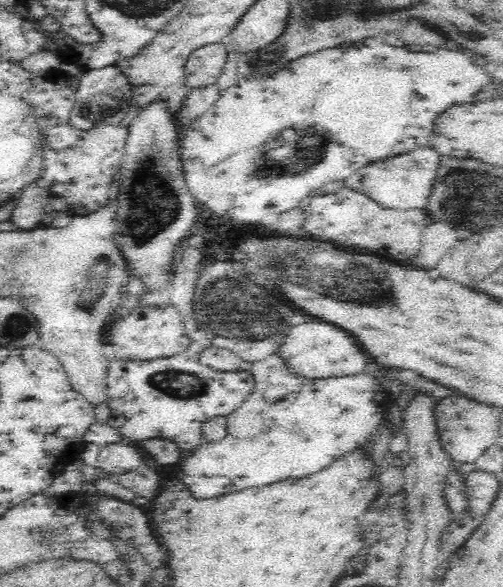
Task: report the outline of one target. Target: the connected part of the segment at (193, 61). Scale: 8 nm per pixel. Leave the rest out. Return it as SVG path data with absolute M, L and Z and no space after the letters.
M220 43L203 46L195 50L185 62L185 73L193 86L217 82L226 62L226 49Z

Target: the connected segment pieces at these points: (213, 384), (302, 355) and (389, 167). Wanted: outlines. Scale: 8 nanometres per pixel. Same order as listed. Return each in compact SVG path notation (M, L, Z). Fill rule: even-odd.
M196 333L191 345L177 355L158 357L154 360L134 360L134 362L114 360L110 364L106 400L103 406L104 414L108 416L108 418L104 418L106 424L110 424L112 428L116 429L126 442L128 440L146 442L150 438L160 438L170 439L185 454L197 449L207 440L204 434L205 429L202 428L204 422L208 422L210 418L218 416L218 414L229 414L236 410L257 387L257 383L246 373L224 373L206 363L205 350L212 344L213 342L204 334Z
M306 322L298 332L292 331L282 342L279 354L285 360L287 372L294 378L302 378L302 382L314 382L318 378L342 378L352 374L362 374L366 368L366 358L358 350L352 338L346 338L340 330L332 326L322 326L321 322Z
M422 146L418 150L398 156L394 160L388 160L384 164L372 164L372 166L366 166L366 168L354 172L350 178L346 178L346 186L354 188L358 192L366 192L390 208L398 208L398 210L426 208L428 198L432 194L438 166L440 166L440 156L430 146Z

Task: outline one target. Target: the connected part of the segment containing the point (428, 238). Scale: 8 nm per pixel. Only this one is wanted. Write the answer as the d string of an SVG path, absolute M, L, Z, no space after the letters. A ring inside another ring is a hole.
M442 222L430 224L428 230L424 230L422 246L414 264L422 268L434 268L447 256L450 251L448 248L453 248L454 244L458 244L462 240L448 224L442 224Z

